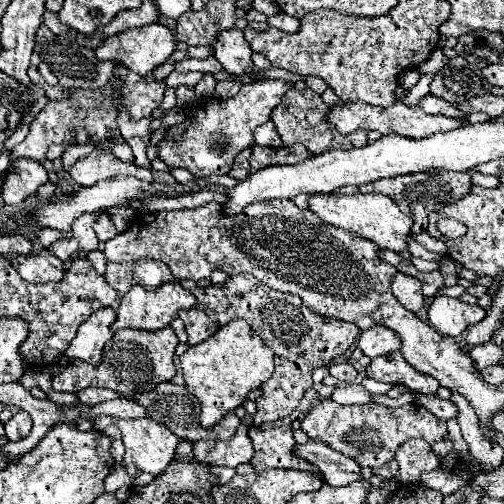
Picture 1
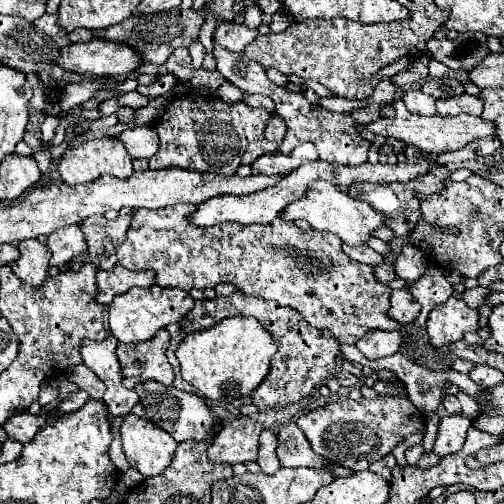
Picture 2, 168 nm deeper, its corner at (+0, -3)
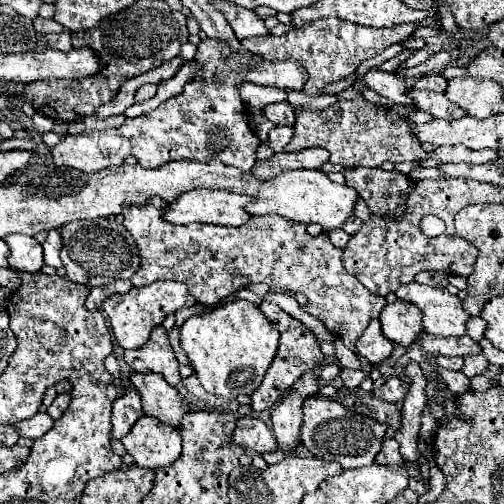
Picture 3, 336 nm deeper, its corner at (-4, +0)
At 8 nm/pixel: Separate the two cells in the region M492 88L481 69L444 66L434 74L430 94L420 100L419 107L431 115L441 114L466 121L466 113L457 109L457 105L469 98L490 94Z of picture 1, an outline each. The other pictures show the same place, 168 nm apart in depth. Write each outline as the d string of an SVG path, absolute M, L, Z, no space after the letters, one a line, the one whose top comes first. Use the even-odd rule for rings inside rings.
M444 66L430 84L430 94L436 95L457 106L469 98L490 94L493 85L485 80L481 69L465 66L460 69Z
M428 94L427 97L420 100L419 107L431 115L441 114L446 117L458 117L460 120L467 120L466 113L461 112L457 106L448 103L441 97L436 97L436 95Z

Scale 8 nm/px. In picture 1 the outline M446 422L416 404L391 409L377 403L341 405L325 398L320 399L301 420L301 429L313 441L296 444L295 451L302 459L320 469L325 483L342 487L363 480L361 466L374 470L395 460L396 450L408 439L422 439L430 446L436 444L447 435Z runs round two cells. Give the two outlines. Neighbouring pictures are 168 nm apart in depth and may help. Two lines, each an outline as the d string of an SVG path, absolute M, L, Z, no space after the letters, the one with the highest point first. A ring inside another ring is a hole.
M320 399L318 404L301 420L301 429L314 441L322 441L332 449L351 457L358 466L379 469L395 460L396 450L408 439L422 439L436 444L447 435L447 420L435 417L433 413L416 404L406 404L397 409L383 404L341 405L332 399Z
M308 441L296 444L296 453L302 459L312 463L324 474L323 481L334 487L351 485L355 481L362 481L361 466L351 457L346 457L338 451L325 445L322 441Z

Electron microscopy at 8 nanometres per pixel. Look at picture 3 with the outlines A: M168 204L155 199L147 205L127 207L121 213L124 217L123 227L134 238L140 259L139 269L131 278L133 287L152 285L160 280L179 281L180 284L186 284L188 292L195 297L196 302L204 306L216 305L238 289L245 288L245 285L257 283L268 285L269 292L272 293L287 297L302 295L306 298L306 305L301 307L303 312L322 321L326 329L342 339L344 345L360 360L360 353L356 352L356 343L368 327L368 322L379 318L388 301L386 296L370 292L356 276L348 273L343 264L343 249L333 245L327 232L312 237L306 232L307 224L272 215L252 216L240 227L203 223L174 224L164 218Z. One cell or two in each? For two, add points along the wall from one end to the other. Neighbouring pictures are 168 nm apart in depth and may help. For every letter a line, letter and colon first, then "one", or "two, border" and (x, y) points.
A: one

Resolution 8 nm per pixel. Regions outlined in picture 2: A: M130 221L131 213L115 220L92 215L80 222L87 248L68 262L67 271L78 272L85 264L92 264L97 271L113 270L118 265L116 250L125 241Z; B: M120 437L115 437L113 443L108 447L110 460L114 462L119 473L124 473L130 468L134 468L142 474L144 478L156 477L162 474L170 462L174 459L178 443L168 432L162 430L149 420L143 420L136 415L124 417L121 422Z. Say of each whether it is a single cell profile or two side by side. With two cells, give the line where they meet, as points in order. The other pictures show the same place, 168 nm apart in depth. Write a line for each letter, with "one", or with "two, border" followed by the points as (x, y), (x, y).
A: one
B: two, border (120, 436), (121, 449), (131, 467)

